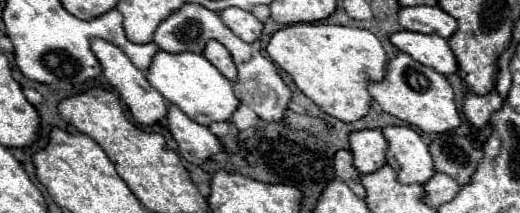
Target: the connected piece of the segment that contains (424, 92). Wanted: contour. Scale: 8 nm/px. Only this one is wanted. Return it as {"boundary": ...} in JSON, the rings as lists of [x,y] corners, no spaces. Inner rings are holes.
{"boundary":[[[398,53],[388,63],[384,81],[370,83],[370,95],[386,113],[418,127],[424,133],[446,133],[462,123],[448,79],[442,73],[414,61],[406,53]]]}

